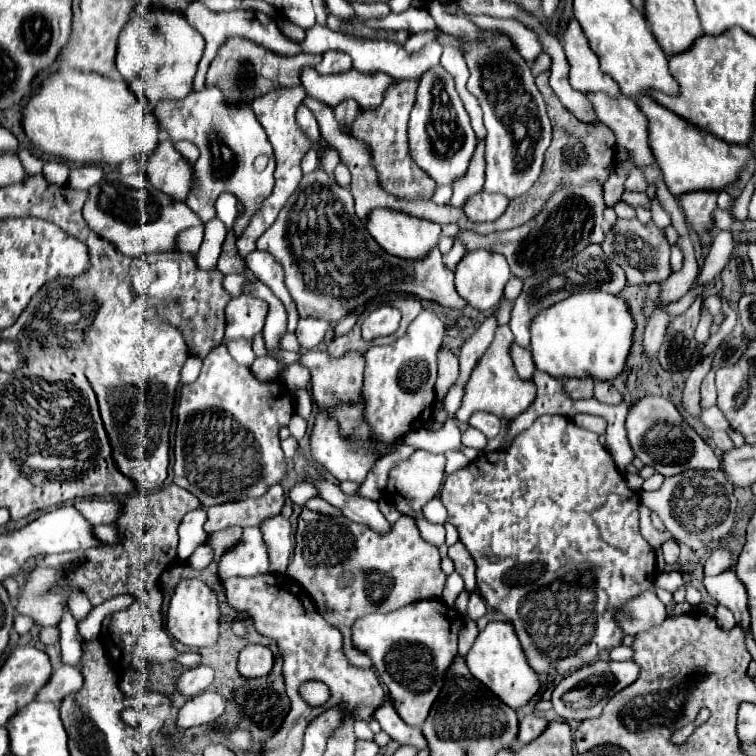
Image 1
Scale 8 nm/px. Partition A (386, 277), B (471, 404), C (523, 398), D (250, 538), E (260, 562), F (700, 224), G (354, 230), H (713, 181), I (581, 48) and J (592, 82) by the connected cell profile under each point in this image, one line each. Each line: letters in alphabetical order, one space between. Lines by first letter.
A G
B C
D E
F
H
I J

